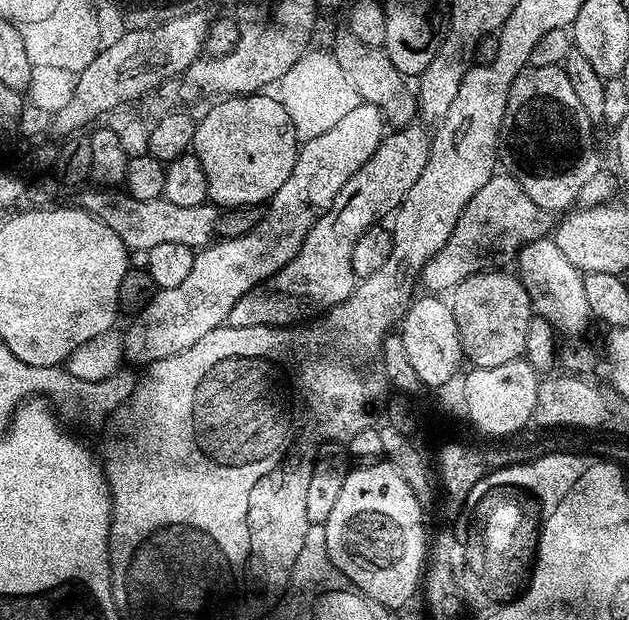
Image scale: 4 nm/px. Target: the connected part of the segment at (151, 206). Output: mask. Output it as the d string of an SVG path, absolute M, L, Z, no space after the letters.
M88 186L80 194L79 207L98 218L98 222L106 222L106 226L121 236L125 246L133 253L146 254L162 242L182 242L182 246L199 250L213 243L216 236L218 208L211 202L197 208L174 206L174 202L163 198L143 200L134 198L126 190L113 190L108 186Z

